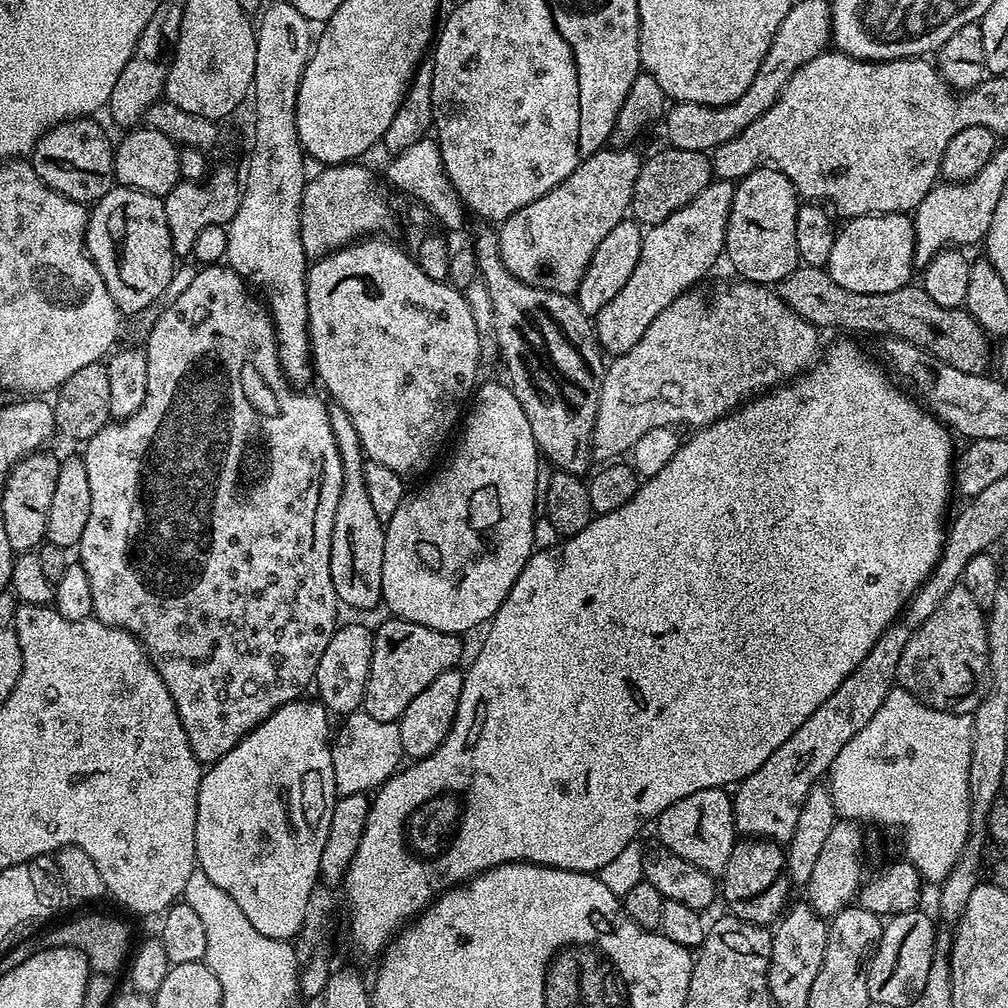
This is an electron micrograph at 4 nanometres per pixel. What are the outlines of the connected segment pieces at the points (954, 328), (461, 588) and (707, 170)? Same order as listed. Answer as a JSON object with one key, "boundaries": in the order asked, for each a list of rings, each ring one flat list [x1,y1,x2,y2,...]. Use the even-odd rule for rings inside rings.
{"boundaries":[[[798,266,785,280,781,280,778,285,780,296,806,322,810,322,818,330,824,328,845,328,848,332,888,332,889,337,908,340,914,346,921,348,923,352,929,352,934,358,954,366,954,370,966,370,970,374,985,375,989,371,988,367,994,364,994,344,987,332,974,322,972,315,967,308,947,308,938,306,930,294,922,286,909,286,890,290,890,294,854,294,854,290,846,290,830,278,830,274,824,268,809,268]],[[492,380,489,384,481,383,475,389,470,400,470,407,462,420,465,432,461,434,460,441,456,444,456,449,452,452,452,457,444,464,444,469,433,478,429,484,421,486,417,492,409,491,404,500,394,510,394,514,386,521,384,529,384,553,382,554,382,604,388,607,393,617,410,622,418,622,418,626,430,626,430,630,442,630,443,632,455,632,465,634,471,628,487,625,495,616,498,606,510,594,514,582,518,582,518,574,526,566,526,562,531,558,534,551,532,539,534,538,534,522,538,518,536,512,536,483,540,480,540,464,542,457,540,449,534,442,534,430,530,430,530,422,526,422,526,410,518,402,518,398,513,394,511,387,507,383]],[[664,146,661,152,645,159,640,165,640,173,632,191,631,219,641,226,651,226,670,218,674,210,682,210,705,186,712,183,711,159,703,151,695,148,674,148]]]}

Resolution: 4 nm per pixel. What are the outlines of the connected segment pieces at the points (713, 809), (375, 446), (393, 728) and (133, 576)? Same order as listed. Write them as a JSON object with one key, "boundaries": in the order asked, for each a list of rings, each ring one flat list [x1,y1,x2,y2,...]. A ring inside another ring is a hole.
{"boundaries":[[[723,788,698,790,698,794,674,802,656,817,655,828,660,835,657,836,659,843,674,850,678,858,686,858,686,862,698,866,698,870,713,874,723,873,726,862,730,862,730,850,734,850,738,839,732,796]],[[361,238,320,260,311,261,306,286,308,342,312,349,315,375,318,380,320,376,325,390,332,395,331,399,335,404,342,406,342,410,350,414,350,422,354,422,354,430,358,430,358,438,360,445,364,447,365,457,374,462,382,462,382,466,387,466,389,470,394,470,400,476,411,478,415,472,422,471,435,458,440,443,447,438,448,431,455,424,457,427,462,409,477,387,476,375,480,372,480,328,476,325,476,316,472,313,467,298,458,289,451,288,451,283,426,278,426,274,422,274,422,270,409,253,407,256,398,245,384,239,388,238]],[[361,710,352,712,341,721,341,724,337,736,335,733,331,743,331,762,339,797,367,793,396,774,401,767,400,760,403,761,404,758,401,728,398,722,380,722]],[[223,263,210,264,199,269,194,282,182,294,179,294,176,301,165,303,160,317,152,324,148,332,148,377,146,378,146,398,138,411,129,416,128,419,119,422,109,422,94,438,90,438,83,445,82,455,86,462,86,475,90,477,90,519,86,522,86,530,82,530,82,538,78,545,78,562,86,570,86,578,90,578,90,594,94,598,92,616,101,620,106,626,125,628,132,633,144,647,153,666,158,670,162,682,166,682,166,690,170,690,170,698,174,698,176,709,180,715,182,726,188,735,190,746,194,754,200,759,201,765,211,766,222,758,222,754,230,754,234,746,252,728,257,728,274,710,278,710,284,704,297,699,304,687,311,685,316,678,318,670,318,658,322,658,330,638,336,633,338,619,336,620,336,608,338,601,334,582,330,578,330,546,332,545,332,531,334,530,334,510,338,510,338,494,342,494,342,458,338,454,338,446,334,442,334,430,330,430,330,418,328,417,328,404,320,401,318,397,311,396,308,390,293,390,289,381,280,370,280,359,276,349,276,328,272,325,272,317,265,305,254,295,253,289,249,287,237,272,225,266]]]}

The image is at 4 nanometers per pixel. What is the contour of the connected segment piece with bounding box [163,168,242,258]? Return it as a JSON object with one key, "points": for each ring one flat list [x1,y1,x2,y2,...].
{"points":[[220,168,211,173,203,182,181,182,163,197,166,210,166,226,170,226,172,250,177,257,184,258,189,255,194,246,194,238,206,230,208,224,227,224,232,221,240,205,242,191,238,172,232,168]]}

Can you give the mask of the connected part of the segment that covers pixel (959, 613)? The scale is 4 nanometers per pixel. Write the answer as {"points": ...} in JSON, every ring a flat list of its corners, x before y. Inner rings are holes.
{"points":[[963,583,956,584,950,594,942,598,938,610,934,610,934,614,930,614,930,618,913,631,910,642,906,642,906,650,902,650,902,658,898,662,896,679,899,687,905,688,911,696,917,696,930,708,971,714,976,711,978,689,987,671,988,625,985,609,974,602,974,594,970,594]]}

